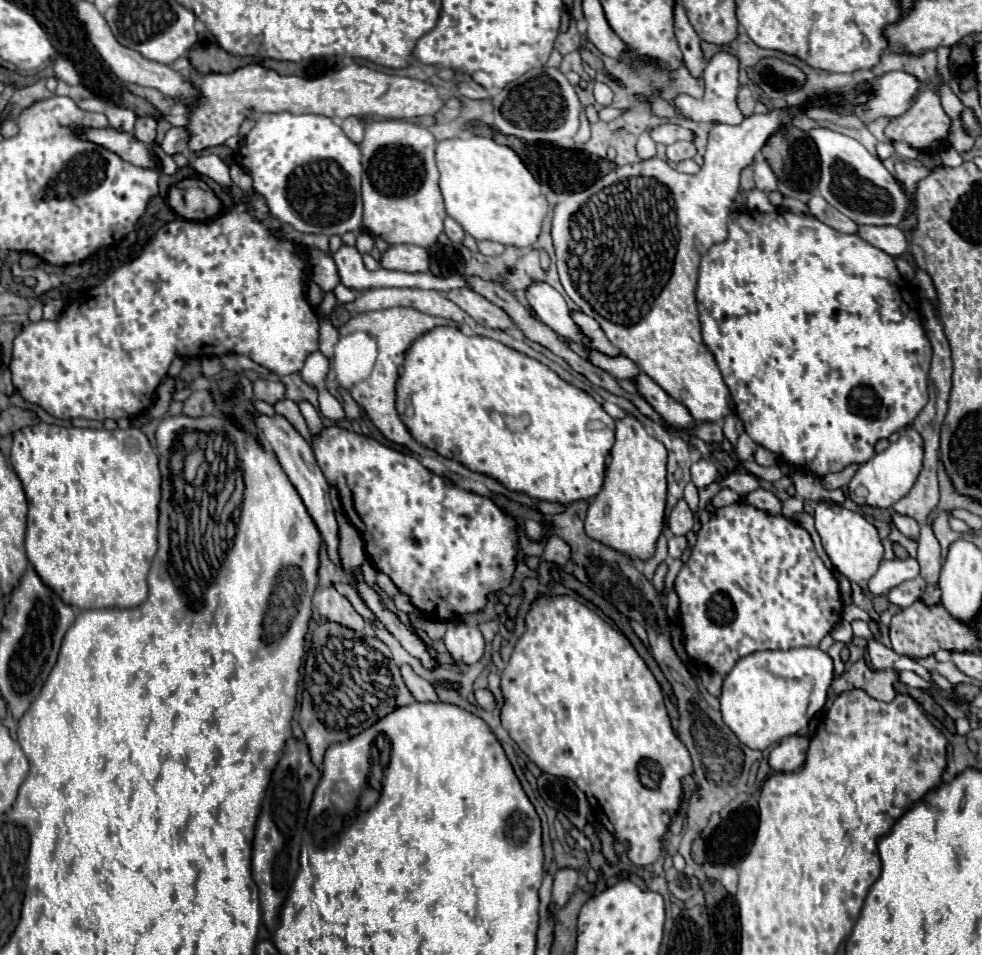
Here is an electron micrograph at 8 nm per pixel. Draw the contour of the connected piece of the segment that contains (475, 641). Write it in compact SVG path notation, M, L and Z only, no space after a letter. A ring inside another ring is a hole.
M449 624L443 642L457 664L475 664L481 660L485 650L483 634L477 626L469 624Z

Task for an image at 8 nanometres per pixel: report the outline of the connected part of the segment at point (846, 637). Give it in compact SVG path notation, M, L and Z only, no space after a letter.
M842 619L833 627L830 634L835 641L848 644L851 642L853 637L851 624Z

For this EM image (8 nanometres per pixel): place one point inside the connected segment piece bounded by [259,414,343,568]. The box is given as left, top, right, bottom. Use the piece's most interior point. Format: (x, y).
(296, 458)

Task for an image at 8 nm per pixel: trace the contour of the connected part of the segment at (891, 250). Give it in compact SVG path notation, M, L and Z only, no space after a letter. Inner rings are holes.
M859 226L857 234L871 246L891 256L901 256L907 252L907 236L897 226Z

